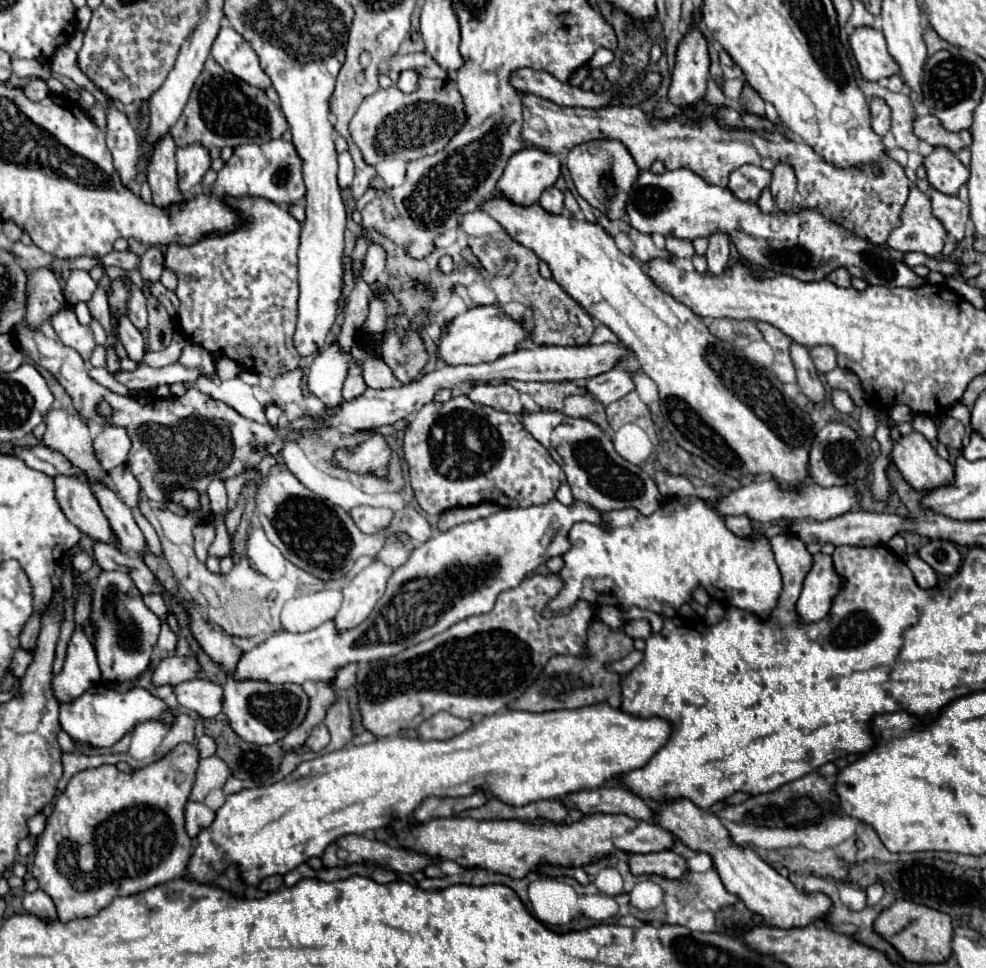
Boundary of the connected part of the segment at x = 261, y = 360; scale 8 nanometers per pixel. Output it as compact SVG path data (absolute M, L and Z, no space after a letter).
M229 198L229 204L235 206L241 214L243 214L243 226L231 234L225 236L207 236L205 240L193 244L193 246L169 246L167 254L165 254L165 268L173 270L177 274L179 286L175 290L181 306L177 310L179 316L179 326L183 328L183 334L187 336L187 340L201 344L205 350L209 350L211 354L221 354L221 356L229 356L235 362L243 362L241 366L249 372L261 374L261 376L269 376L269 378L277 378L283 376L295 368L299 368L299 360L301 356L297 354L295 346L293 346L293 334L295 334L295 322L297 322L297 248L299 248L299 236L301 236L301 222L297 222L291 212L285 206L277 206L269 200L263 198L241 198L241 200L233 200Z

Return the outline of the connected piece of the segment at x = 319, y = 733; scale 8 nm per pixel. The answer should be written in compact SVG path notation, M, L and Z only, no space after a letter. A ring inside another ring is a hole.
M317 724L313 730L311 730L311 736L307 738L307 748L311 750L311 748L317 748L317 752L319 752L319 748L325 748L327 746L327 742L329 742L329 732L327 732L327 728L325 728L325 724Z

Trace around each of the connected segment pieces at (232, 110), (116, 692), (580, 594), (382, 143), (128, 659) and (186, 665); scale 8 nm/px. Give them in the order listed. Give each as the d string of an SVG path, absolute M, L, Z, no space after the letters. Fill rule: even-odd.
M207 58L205 68L191 90L189 102L181 118L171 128L171 136L175 138L179 148L191 144L203 144L209 150L211 158L217 160L225 146L233 148L239 144L269 142L273 138L281 138L285 130L287 130L285 116L267 98L267 94L263 96L263 90L249 86L237 76L225 72L213 58ZM227 126L229 126L229 136L227 136Z
M99 682L99 684L91 686L83 696L73 700L71 704L61 704L59 720L61 720L61 728L73 740L85 742L91 746L111 746L139 722L145 722L151 718L173 720L171 716L167 716L167 710L169 710L169 706L163 700L151 696L145 688L131 688L125 692L119 686Z
M687 498L685 502L671 500L661 508L657 508L651 516L643 516L635 508L613 510L605 512L605 518L611 524L609 532L589 522L579 522L571 528L569 532L571 550L563 554L565 568L561 570L565 586L559 592L559 596L553 602L549 602L549 606L543 612L545 616L569 612L569 608L577 600L587 600L595 606L619 604L621 608L629 608L635 604L655 614L675 616L681 604L691 600L691 592L697 584L705 586L705 590L719 602L729 600L731 606L755 612L757 616L767 616L775 608L781 592L781 574L773 560L773 552L769 548L767 538L749 540L735 536L725 528L723 518L717 512L713 512L703 500L699 498Z
M419 76L419 88L411 94L401 92L397 86L389 86L367 96L351 120L349 132L367 164L377 164L385 154L411 162L441 152L451 136L463 128L465 120L467 112L463 108L463 98L455 88L455 80L431 80Z
M101 572L93 586L91 622L95 624L95 652L103 680L127 682L137 678L149 666L149 656L159 636L159 618L143 604L141 592L123 572Z
M169 656L161 660L157 670L153 672L153 686L165 686L165 684L179 684L183 680L193 680L197 676L197 670L201 666L197 664L195 658L183 658L183 656Z

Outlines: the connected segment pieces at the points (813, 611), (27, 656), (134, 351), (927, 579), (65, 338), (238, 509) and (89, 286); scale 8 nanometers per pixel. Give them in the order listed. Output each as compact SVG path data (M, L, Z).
M815 554L813 568L805 578L803 592L797 600L797 612L803 622L817 622L827 616L831 600L841 588L841 576L835 574L831 556Z
M17 650L15 652L15 656L13 656L13 662L11 662L11 674L15 676L15 678L23 678L25 676L25 672L27 672L27 668L29 668L29 664L31 664L31 652L27 652L27 650Z
M117 314L115 320L117 320L119 340L121 340L121 344L125 346L129 358L135 360L135 362L139 362L139 360L143 358L143 354L145 354L145 340L143 340L141 332L131 324L129 316L119 316L119 314Z
M909 554L903 560L909 566L909 570L913 572L915 580L921 588L935 588L937 586L937 578L939 578L937 572L927 562L923 562L917 554Z
M65 308L61 312L57 312L51 320L57 336L61 338L61 342L73 350L77 350L81 354L83 360L91 358L91 352L95 348L95 340L93 340L93 332L89 326L83 326L77 322L77 316L73 312L73 308Z
M240 498L239 502L237 502L237 506L235 506L233 510L228 510L227 512L227 515L225 517L225 523L230 539L234 537L237 531L244 511L244 507L245 507L245 498Z
M71 270L71 276L67 280L65 286L65 300L69 304L77 304L77 302L87 302L91 298L91 294L95 292L97 284L95 280L89 276L89 272L83 270Z

